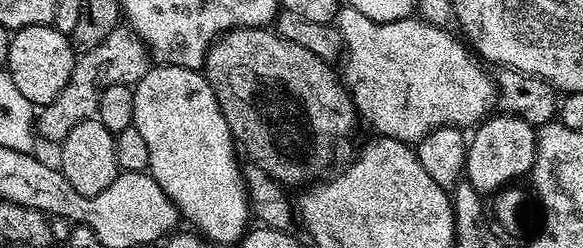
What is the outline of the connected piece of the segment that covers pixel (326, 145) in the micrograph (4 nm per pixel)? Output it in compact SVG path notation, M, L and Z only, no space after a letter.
M265 27L234 28L231 32L224 32L211 44L206 55L205 78L216 94L216 102L237 147L250 155L249 163L264 170L264 174L283 186L306 186L325 177L326 167L333 162L338 147L360 124L360 116L346 85L342 83L339 73L330 68L333 67L327 61L316 58L312 50L304 50L304 46L296 46L296 42L288 42L277 31Z

